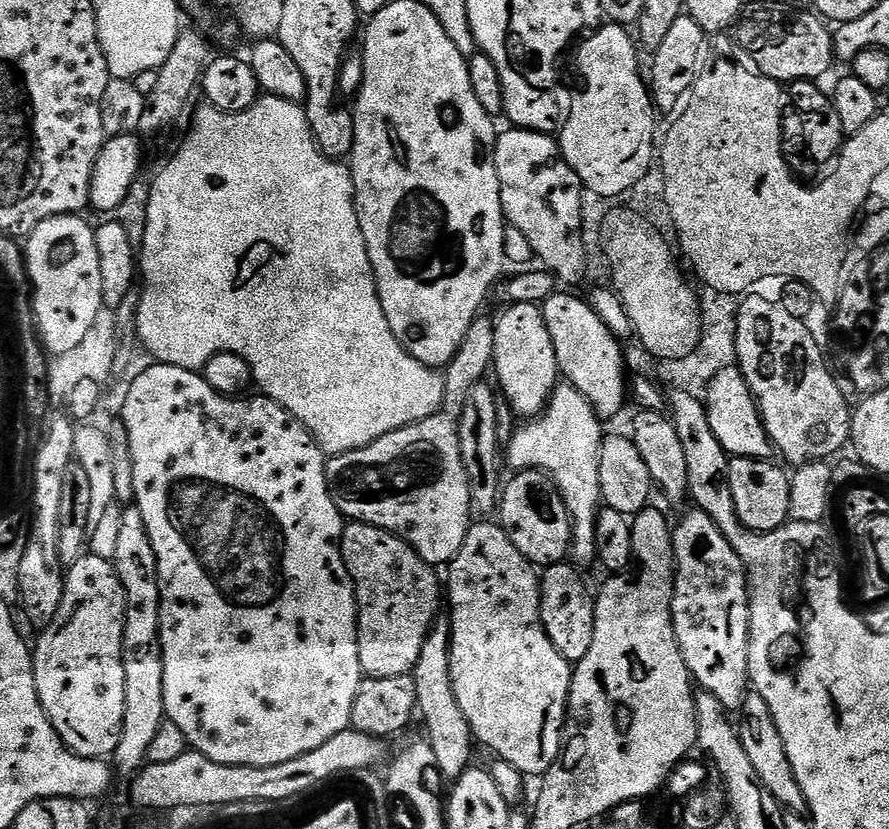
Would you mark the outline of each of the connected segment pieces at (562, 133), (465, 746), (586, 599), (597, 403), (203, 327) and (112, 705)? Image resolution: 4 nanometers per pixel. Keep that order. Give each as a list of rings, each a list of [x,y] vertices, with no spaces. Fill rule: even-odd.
[[[608,22],[595,29],[588,38],[576,56],[577,62],[580,63],[580,72],[584,75],[584,89],[577,94],[576,101],[571,101],[570,118],[558,133],[560,153],[576,171],[581,184],[591,195],[592,192],[596,196],[620,196],[623,192],[625,195],[631,193],[638,178],[642,178],[642,174],[646,174],[649,168],[653,167],[654,149],[658,144],[658,109],[646,83],[645,73],[644,76],[640,73],[641,53],[633,33],[625,25]]]
[[[440,620],[433,625],[423,644],[422,654],[413,668],[412,675],[417,687],[417,711],[428,730],[426,738],[434,746],[436,769],[445,781],[455,782],[468,768],[473,767],[472,744],[474,737],[466,722],[465,714],[454,697],[453,680],[450,678],[451,623]]]
[[[561,562],[549,564],[543,569],[540,577],[540,621],[550,642],[554,642],[554,650],[558,650],[562,658],[575,666],[582,658],[586,658],[594,642],[596,602],[593,593],[588,593],[583,578],[570,565]]]
[[[557,290],[544,301],[542,307],[546,330],[550,330],[550,342],[554,342],[556,361],[560,367],[559,375],[576,388],[582,398],[590,402],[601,421],[608,422],[611,416],[616,416],[623,410],[624,400],[626,404],[630,396],[629,381],[624,381],[624,352],[620,349],[621,341],[606,326],[606,322],[602,322],[602,318],[587,299],[579,300],[576,296],[567,296],[563,290]]]
[[[264,102],[257,103],[256,107],[249,110],[249,112],[219,112],[217,108],[211,106],[203,107],[197,110],[196,117],[192,120],[192,129],[189,130],[188,137],[181,142],[180,149],[173,154],[172,160],[165,162],[164,169],[157,174],[156,181],[154,179],[151,181],[148,189],[148,213],[146,214],[148,231],[144,233],[144,243],[139,245],[138,248],[138,272],[142,280],[144,276],[144,284],[142,283],[142,306],[138,306],[138,338],[140,339],[143,351],[147,355],[149,352],[153,356],[151,358],[153,361],[193,370],[203,370],[207,366],[210,358],[214,358],[223,352],[242,357],[252,371],[252,384],[255,387],[260,387],[257,389],[263,395],[268,396],[274,402],[278,402],[278,406],[285,408],[289,416],[292,416],[298,422],[302,422],[304,429],[316,440],[316,445],[329,457],[340,456],[344,452],[353,452],[359,448],[365,448],[370,442],[374,442],[394,430],[404,428],[408,424],[416,424],[419,420],[430,418],[435,412],[440,411],[446,399],[446,387],[444,388],[444,380],[440,377],[443,375],[437,369],[427,368],[422,362],[414,359],[400,345],[398,338],[394,338],[394,330],[390,330],[390,322],[386,322],[386,314],[382,310],[382,302],[378,298],[376,279],[372,276],[370,258],[366,254],[366,238],[362,238],[362,226],[358,222],[356,202],[354,199],[356,187],[352,185],[351,167],[347,163],[325,156],[320,151],[320,147],[316,144],[316,135],[310,130],[310,122],[306,118],[303,107],[296,106],[291,109],[292,132],[272,132],[272,112],[264,105]]]
[[[85,554],[67,565],[64,597],[58,614],[43,629],[40,641],[34,644],[32,669],[38,698],[62,742],[79,756],[108,758],[113,755],[120,735],[126,702],[126,678],[122,670],[122,638],[126,598],[116,568],[107,555]]]

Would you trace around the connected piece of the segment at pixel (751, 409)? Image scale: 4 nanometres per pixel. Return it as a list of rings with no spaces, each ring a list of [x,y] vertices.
[[[733,366],[714,374],[706,389],[706,407],[710,426],[718,442],[722,442],[729,457],[745,456],[755,460],[766,460],[773,455],[772,439],[764,428],[764,419],[760,416],[760,407],[752,397],[746,378],[739,367]]]

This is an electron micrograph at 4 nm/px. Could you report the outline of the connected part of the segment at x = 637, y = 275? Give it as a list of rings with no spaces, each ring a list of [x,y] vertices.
[[[630,206],[624,208],[612,208],[604,216],[600,224],[600,244],[604,247],[604,256],[612,267],[612,280],[614,290],[624,303],[626,314],[632,323],[632,331],[635,339],[640,339],[640,344],[655,359],[660,362],[681,360],[686,358],[698,346],[700,341],[700,311],[702,304],[696,301],[690,285],[684,281],[680,268],[676,265],[676,258],[672,254],[672,246],[669,239],[660,240],[664,234],[656,240],[644,240],[644,236],[650,236],[652,229],[646,228],[649,221],[639,213],[633,211]]]

